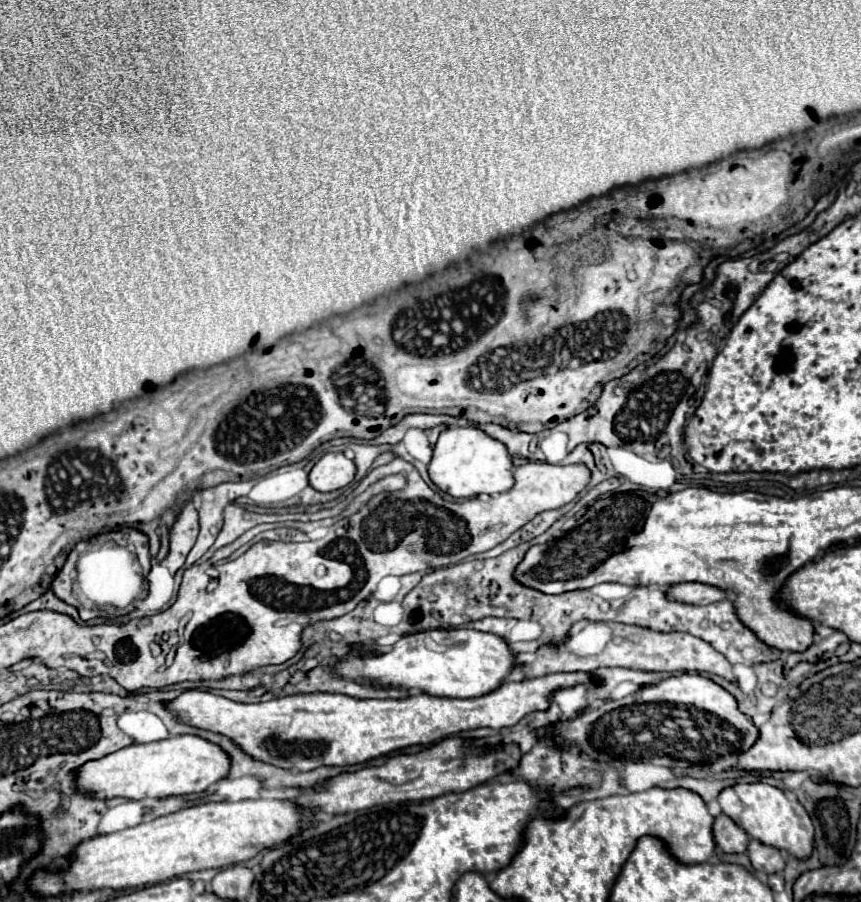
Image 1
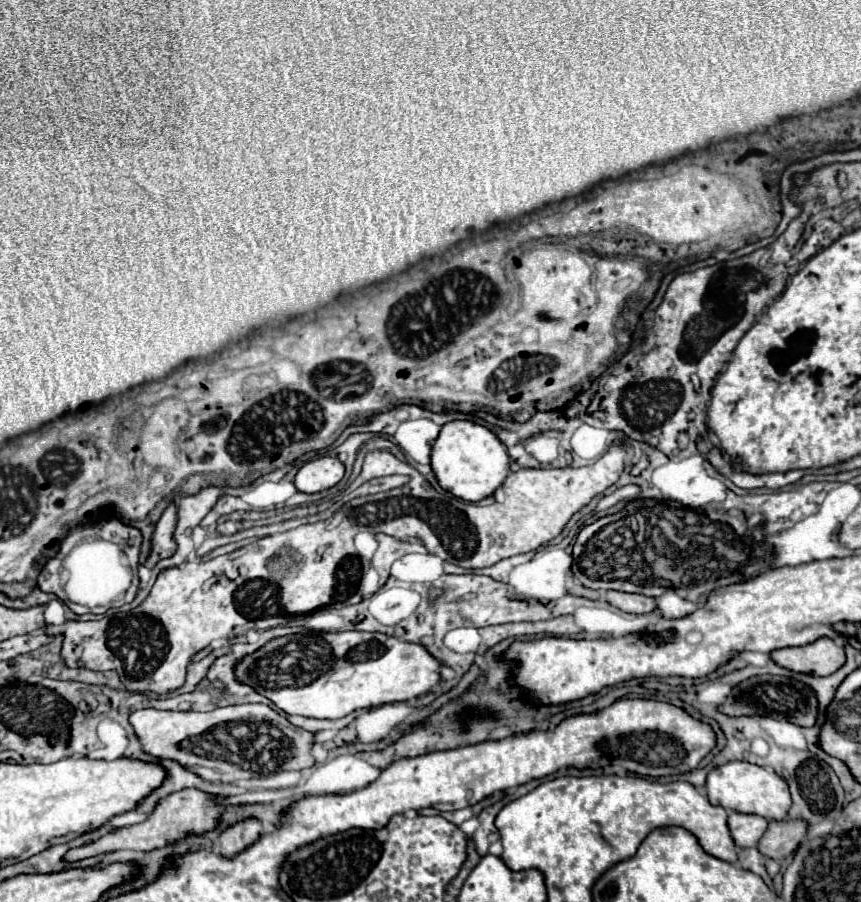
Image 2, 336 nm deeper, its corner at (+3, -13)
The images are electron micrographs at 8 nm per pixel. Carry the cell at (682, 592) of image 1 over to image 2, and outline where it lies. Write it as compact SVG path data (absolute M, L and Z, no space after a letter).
M608 590L606 592L606 600L620 608L622 612L630 612L630 614L646 614L646 612L654 612L656 610L656 600L642 596L642 594L628 594L628 592L618 592L618 590Z

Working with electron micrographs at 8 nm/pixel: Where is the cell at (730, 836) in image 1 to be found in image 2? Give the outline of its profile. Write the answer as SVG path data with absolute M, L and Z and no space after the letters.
M728 810L728 826L734 836L734 842L740 848L748 848L758 844L768 826L768 820L756 814L742 814L736 810Z

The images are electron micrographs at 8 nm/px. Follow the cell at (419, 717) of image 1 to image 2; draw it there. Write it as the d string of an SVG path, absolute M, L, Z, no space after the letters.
M236 704L216 708L210 712L194 712L194 710L164 712L156 708L142 708L130 714L130 724L146 754L150 754L156 760L174 760L208 782L234 782L234 780L260 778L282 770L302 770L314 764L314 758L310 756L314 734L302 728L294 728L284 716L280 716L266 704Z

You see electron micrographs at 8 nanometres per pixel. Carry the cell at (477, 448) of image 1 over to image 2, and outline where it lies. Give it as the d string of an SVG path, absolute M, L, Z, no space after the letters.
M454 420L442 426L432 446L432 470L444 490L466 502L480 502L502 486L510 472L510 456L500 438L486 426L470 420Z

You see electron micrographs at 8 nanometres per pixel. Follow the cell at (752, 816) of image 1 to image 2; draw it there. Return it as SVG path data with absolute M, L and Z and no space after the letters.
M732 760L722 766L710 770L706 778L706 792L708 800L714 806L722 806L736 812L754 812L758 816L766 816L770 820L784 820L788 816L788 808L792 804L788 784L778 776L772 768L764 768L750 762Z

